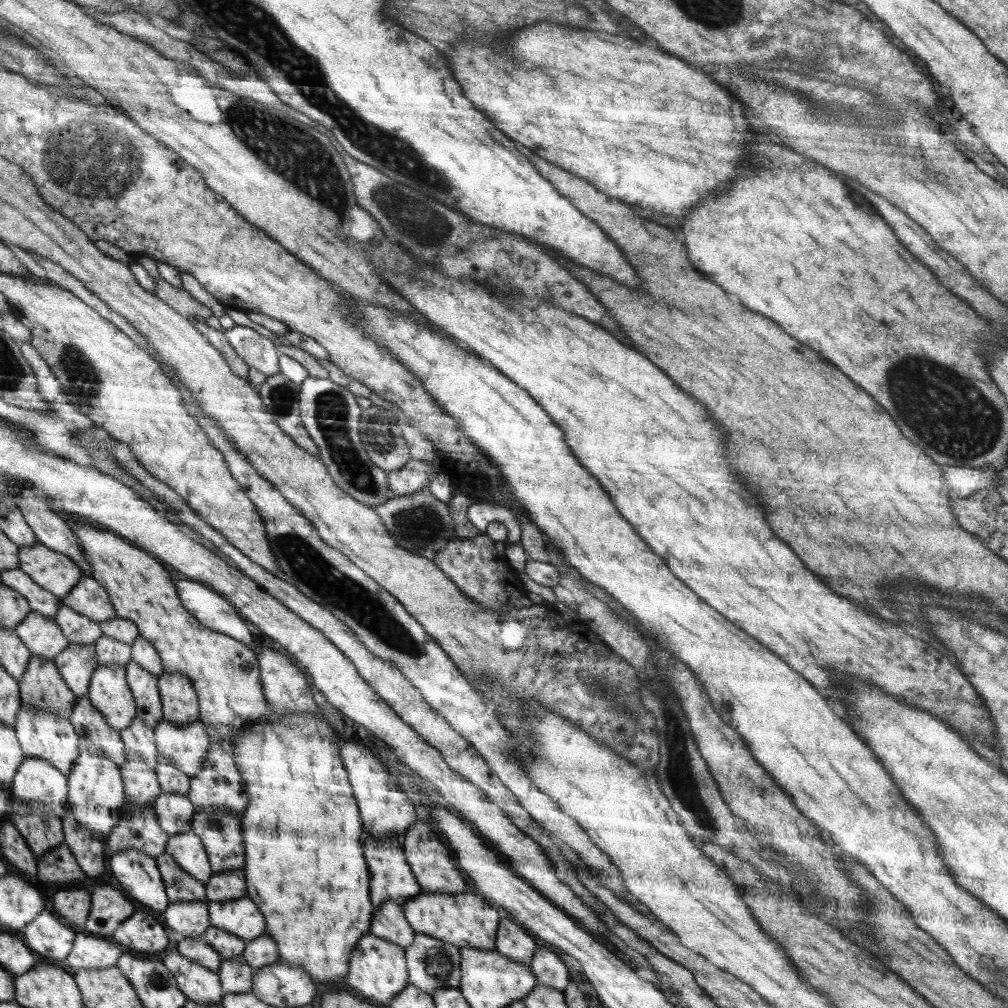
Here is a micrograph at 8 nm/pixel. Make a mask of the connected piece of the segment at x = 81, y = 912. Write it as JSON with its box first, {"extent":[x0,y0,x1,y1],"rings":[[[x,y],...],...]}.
{"extent":[53,889,91,926],"rings":[[[62,889],[53,899],[55,911],[62,919],[68,920],[73,926],[82,926],[87,922],[88,912],[91,912],[88,890]]]}

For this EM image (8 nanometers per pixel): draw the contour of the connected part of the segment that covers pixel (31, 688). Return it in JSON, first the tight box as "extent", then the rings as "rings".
{"extent":[19,656,78,717],"rings":[[[38,656],[32,657],[28,670],[19,680],[19,694],[22,708],[50,711],[63,717],[72,714],[78,700],[58,666]]]}

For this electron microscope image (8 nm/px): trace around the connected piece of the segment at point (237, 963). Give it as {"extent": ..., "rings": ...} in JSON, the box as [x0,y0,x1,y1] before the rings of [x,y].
{"extent":[218,954,253,996],"rings":[[[243,954],[234,958],[223,959],[218,973],[225,996],[234,993],[245,993],[252,988],[253,968]]]}

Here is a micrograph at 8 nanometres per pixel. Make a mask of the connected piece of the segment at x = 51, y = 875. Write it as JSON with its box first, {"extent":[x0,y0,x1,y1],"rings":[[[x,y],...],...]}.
{"extent":[39,844,86,884],"rings":[[[64,844],[39,858],[39,877],[40,882],[48,884],[78,884],[86,878],[75,855]]]}

